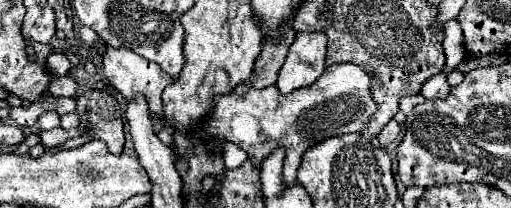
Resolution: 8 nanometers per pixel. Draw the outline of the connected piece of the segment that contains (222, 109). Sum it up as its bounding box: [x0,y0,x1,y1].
[201,64,377,186]

